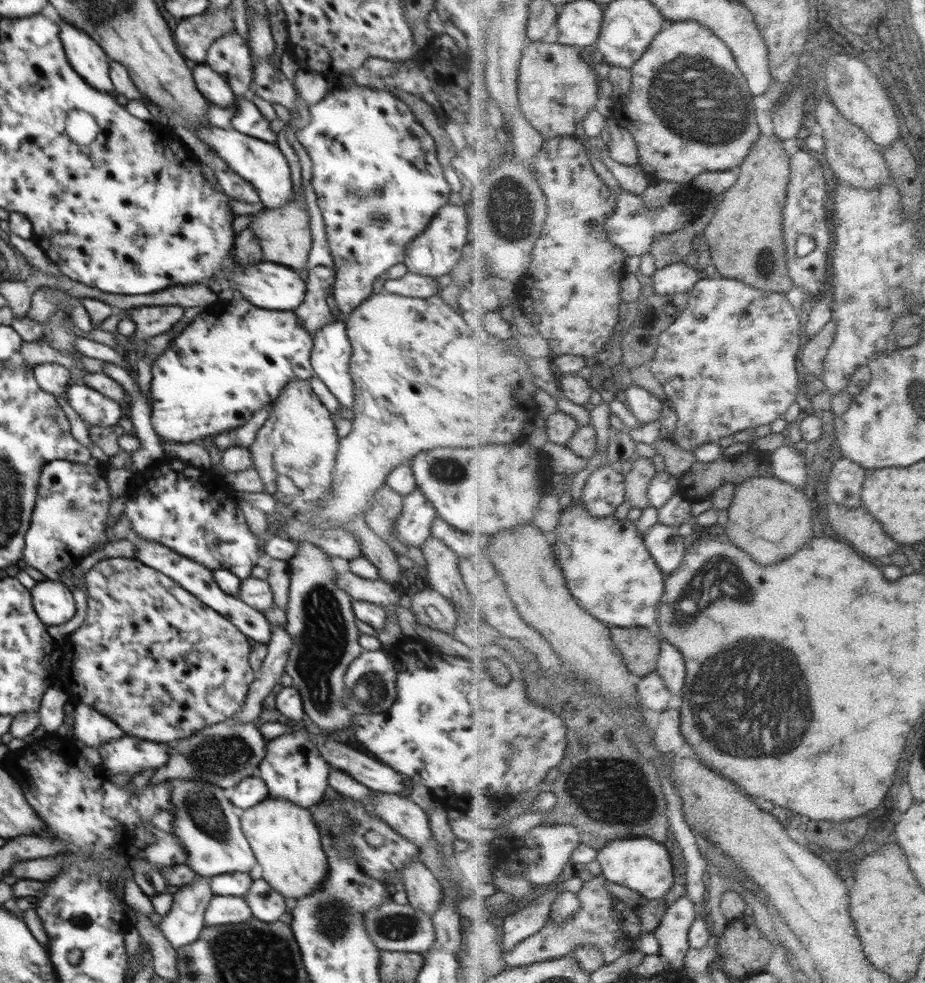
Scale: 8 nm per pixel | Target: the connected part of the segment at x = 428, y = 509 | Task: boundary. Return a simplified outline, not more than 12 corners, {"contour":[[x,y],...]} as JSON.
{"contour":[[420,488],[404,496],[392,532],[404,546],[431,536],[436,508]]}

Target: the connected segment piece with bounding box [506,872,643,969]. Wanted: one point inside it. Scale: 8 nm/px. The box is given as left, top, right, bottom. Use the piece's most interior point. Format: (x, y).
(616, 926)

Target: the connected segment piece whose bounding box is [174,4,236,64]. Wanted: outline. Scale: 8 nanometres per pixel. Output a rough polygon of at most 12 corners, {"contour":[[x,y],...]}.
{"contour":[[230,4],[184,18],[174,32],[183,57],[204,64],[210,44],[236,30]]}

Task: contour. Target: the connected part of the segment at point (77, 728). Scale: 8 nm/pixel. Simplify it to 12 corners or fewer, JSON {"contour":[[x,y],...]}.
{"contour":[[84,703],[74,707],[72,737],[96,750],[125,736]]}

